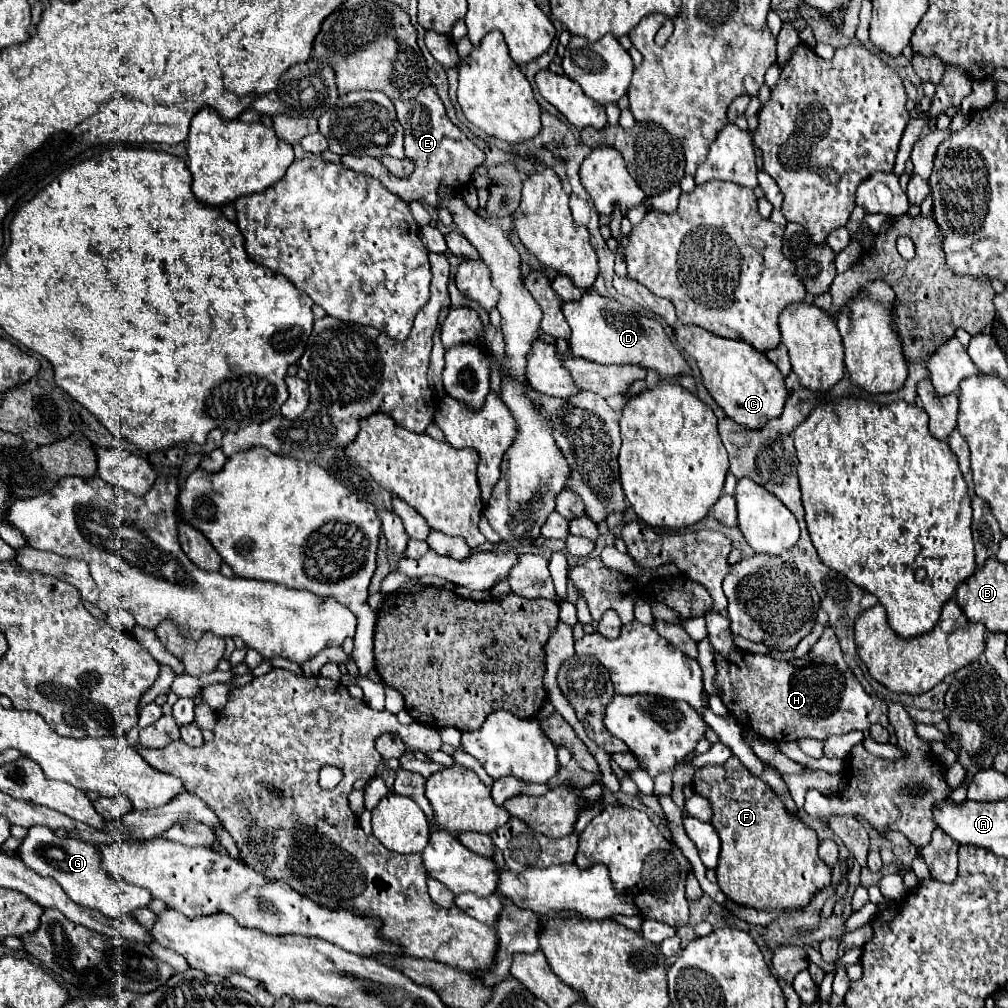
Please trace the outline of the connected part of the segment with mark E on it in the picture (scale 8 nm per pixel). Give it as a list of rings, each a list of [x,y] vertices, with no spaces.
[[[427,85],[425,89],[421,89],[415,99],[409,99],[409,101],[397,99],[395,109],[397,109],[399,123],[405,129],[405,155],[417,163],[413,175],[409,179],[397,179],[395,175],[385,171],[379,159],[373,159],[373,157],[341,157],[341,163],[353,171],[379,179],[389,191],[393,191],[393,195],[399,195],[405,201],[421,199],[437,207],[437,201],[439,201],[437,187],[441,183],[451,189],[457,189],[457,187],[463,189],[465,185],[469,185],[473,169],[485,161],[485,153],[471,139],[467,139],[457,125],[453,125],[447,119],[445,105],[433,85]]]

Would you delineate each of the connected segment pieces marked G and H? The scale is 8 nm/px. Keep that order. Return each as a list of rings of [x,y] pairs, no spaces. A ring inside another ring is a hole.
[[[35,825],[29,829],[17,855],[35,873],[39,873],[43,877],[57,879],[57,883],[63,887],[63,891],[73,901],[77,901],[77,905],[95,909],[107,917],[119,919],[123,915],[131,915],[135,909],[147,907],[149,901],[153,899],[147,889],[129,885],[121,879],[117,881],[111,875],[107,875],[101,869],[99,851],[91,843],[85,843],[81,839],[75,839],[75,837],[57,837],[49,827],[43,827],[43,825]]]
[[[827,627],[815,645],[817,647],[813,647],[805,657],[797,657],[791,661],[777,661],[771,655],[747,653],[741,649],[731,651],[729,655],[717,655],[717,695],[721,697],[729,715],[733,715],[737,723],[753,727],[753,731],[757,731],[761,737],[773,739],[777,743],[799,741],[805,737],[823,741],[827,737],[845,735],[851,731],[869,731],[869,727],[875,723],[887,727],[887,703],[865,693],[865,689],[845,663],[835,633]]]

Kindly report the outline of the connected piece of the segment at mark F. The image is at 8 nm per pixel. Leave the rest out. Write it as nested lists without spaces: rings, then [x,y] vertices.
[[[737,757],[727,759],[721,767],[709,765],[695,771],[693,789],[713,805],[711,825],[721,837],[721,857],[715,871],[727,899],[761,911],[789,913],[805,909],[817,891],[829,887],[831,869],[817,855],[815,831],[789,815],[781,799],[741,767]]]

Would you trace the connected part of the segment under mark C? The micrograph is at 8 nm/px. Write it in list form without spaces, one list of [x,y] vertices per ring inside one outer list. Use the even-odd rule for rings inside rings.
[[[679,325],[675,339],[697,361],[705,389],[729,419],[749,429],[761,429],[769,419],[781,415],[787,399],[785,379],[765,353],[741,339],[717,337],[697,325]]]

